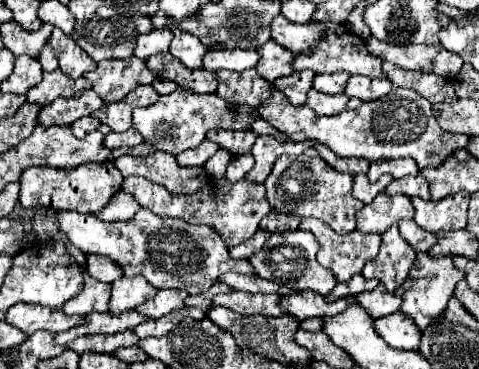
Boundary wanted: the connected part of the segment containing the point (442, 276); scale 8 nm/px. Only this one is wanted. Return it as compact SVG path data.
M417 252L417 260L415 260L411 272L409 272L409 278L395 292L397 296L403 298L401 312L411 316L415 320L415 324L421 330L425 330L431 324L431 320L435 320L443 312L443 308L447 306L449 298L453 296L455 284L461 278L463 278L463 272L453 266L453 258L451 256L429 256L427 252Z

